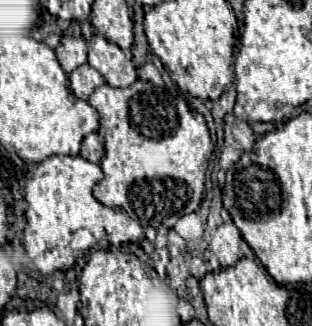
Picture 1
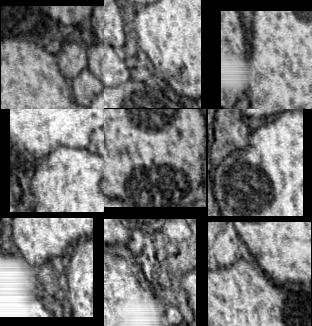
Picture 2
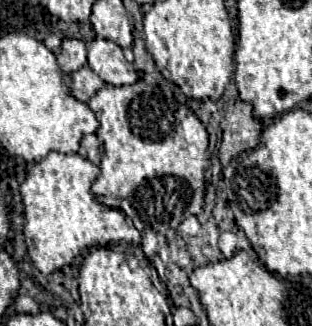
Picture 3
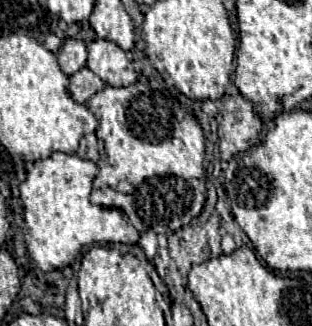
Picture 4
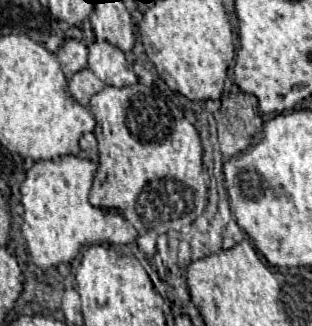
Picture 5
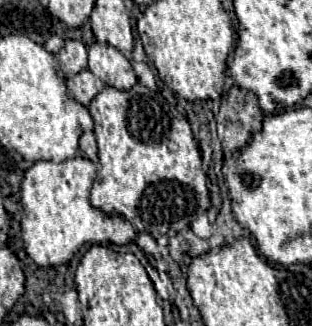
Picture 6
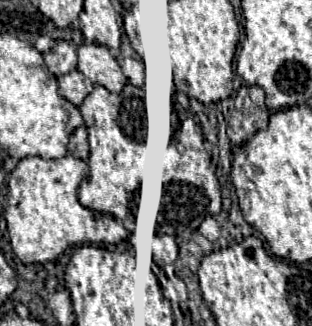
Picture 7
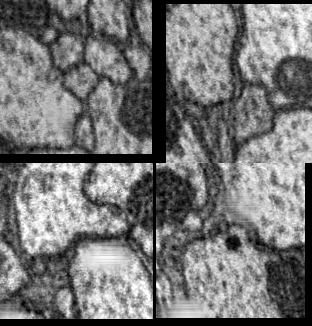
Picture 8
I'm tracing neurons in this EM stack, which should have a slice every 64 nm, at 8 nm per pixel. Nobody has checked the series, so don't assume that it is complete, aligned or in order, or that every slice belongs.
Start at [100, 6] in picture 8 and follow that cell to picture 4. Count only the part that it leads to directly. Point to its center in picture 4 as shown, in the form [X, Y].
[110, 20]

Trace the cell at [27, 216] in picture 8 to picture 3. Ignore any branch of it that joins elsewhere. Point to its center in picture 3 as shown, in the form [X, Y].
[61, 218]

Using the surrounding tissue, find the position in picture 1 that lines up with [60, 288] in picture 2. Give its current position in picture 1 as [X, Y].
[72, 298]

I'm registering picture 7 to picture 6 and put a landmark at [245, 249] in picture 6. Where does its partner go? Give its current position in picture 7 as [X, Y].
[254, 250]

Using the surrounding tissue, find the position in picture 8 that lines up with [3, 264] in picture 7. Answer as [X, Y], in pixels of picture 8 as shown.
[11, 258]

